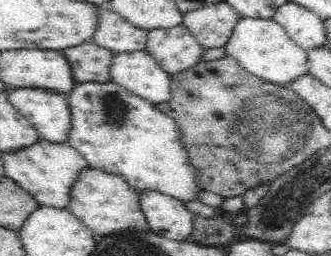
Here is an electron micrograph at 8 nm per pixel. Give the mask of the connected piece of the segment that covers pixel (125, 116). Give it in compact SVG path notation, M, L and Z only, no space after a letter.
M85 82L77 83L68 93L68 106L71 112L68 141L85 157L89 165L120 175L136 191L151 188L184 203L197 199L202 190L197 187L195 174L187 162L187 152L179 145L175 121L157 110L154 104L113 82Z

